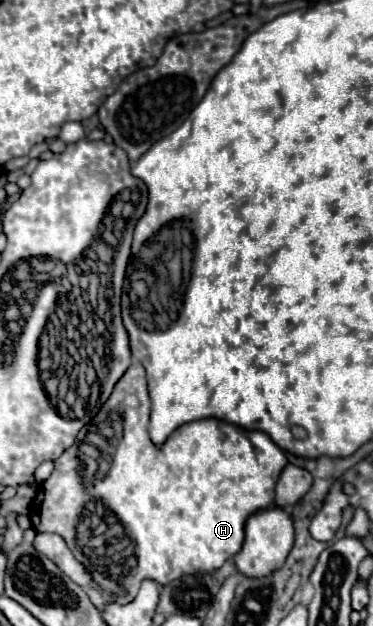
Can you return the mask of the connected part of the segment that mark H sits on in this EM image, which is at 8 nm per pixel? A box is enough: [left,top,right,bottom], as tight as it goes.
[30,362,288,604]

